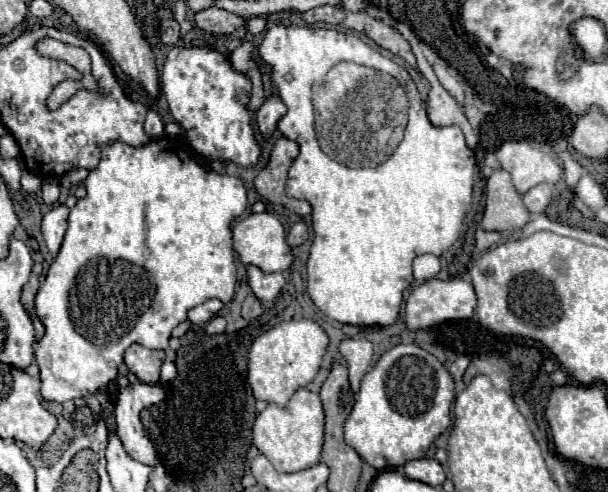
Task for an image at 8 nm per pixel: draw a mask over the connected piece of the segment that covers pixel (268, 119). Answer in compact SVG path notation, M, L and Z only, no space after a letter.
M279 94L269 96L261 104L261 108L255 112L255 118L257 118L257 126L263 132L263 136L271 136L273 134L273 130L277 128L277 122L281 120L281 116L285 116L285 112L287 112L287 106L279 98Z

